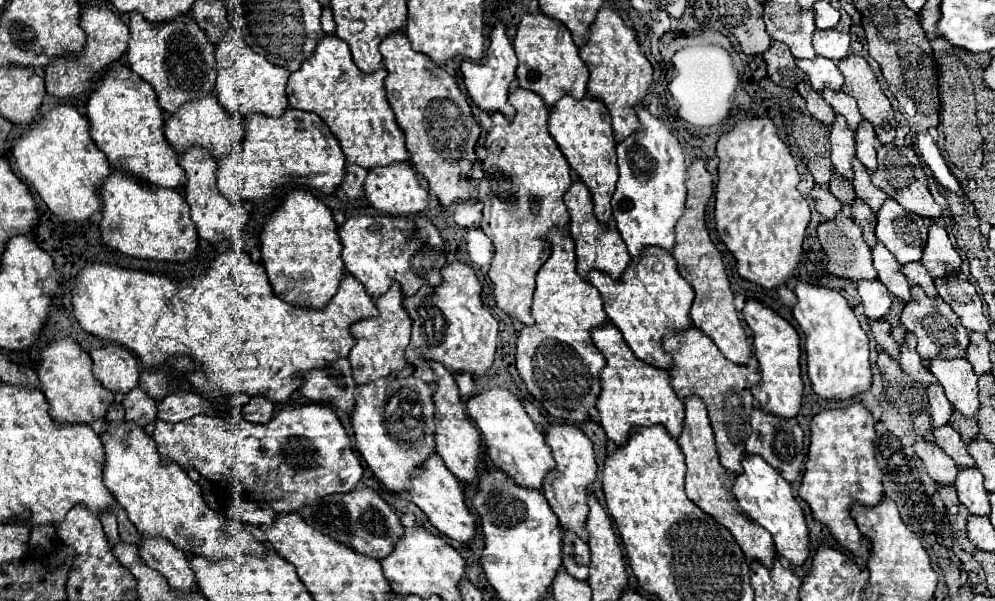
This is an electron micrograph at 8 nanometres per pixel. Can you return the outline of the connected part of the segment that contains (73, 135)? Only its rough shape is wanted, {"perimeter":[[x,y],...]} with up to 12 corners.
{"perimeter":[[60,104],[14,144],[62,222],[102,210],[112,172],[90,122]]}

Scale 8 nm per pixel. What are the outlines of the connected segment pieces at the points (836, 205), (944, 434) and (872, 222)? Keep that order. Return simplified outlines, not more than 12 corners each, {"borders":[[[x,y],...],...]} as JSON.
{"borders":[[[816,184],[810,192],[816,210],[826,220],[840,212],[842,204],[828,190]],[[950,424],[932,428],[934,442],[958,468],[976,466]],[[856,198],[850,204],[852,220],[862,228],[862,236],[872,248],[876,214]]]}

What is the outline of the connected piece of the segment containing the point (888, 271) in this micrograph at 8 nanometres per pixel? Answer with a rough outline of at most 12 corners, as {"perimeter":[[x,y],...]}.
{"perimeter":[[878,242],[872,248],[878,280],[900,300],[910,300],[910,284],[898,260]]}

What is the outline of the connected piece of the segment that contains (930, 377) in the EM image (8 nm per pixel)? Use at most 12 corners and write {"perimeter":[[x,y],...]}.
{"perimeter":[[906,334],[898,358],[902,370],[920,384],[936,382],[916,354],[914,334]]}

